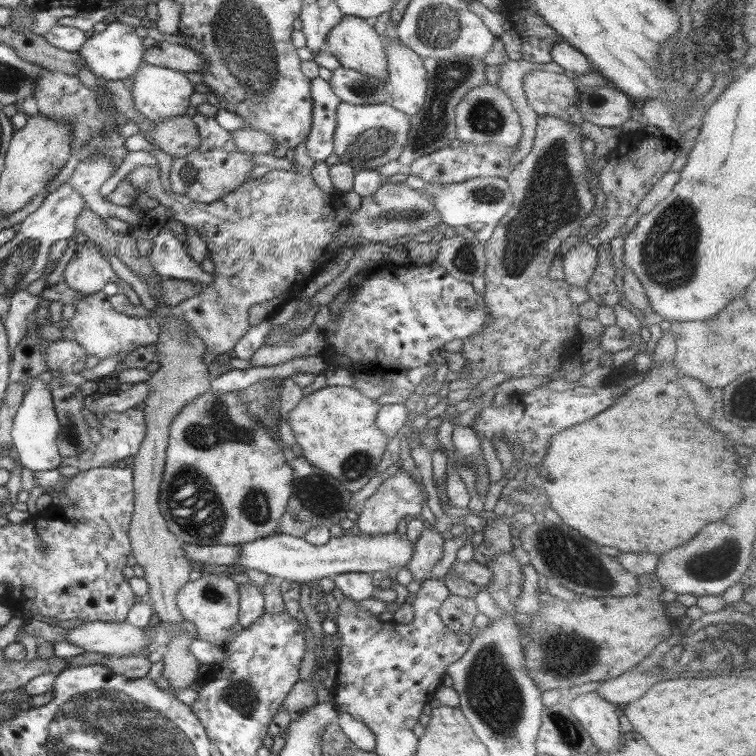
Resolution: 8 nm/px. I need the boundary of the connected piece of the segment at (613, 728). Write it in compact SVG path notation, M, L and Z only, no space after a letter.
M586 692L567 703L572 714L582 722L584 730L594 740L594 746L602 752L616 752L621 749L620 721L621 707L600 699L595 692Z

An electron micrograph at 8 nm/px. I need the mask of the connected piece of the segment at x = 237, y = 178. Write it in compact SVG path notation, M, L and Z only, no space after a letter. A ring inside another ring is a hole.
M196 113L192 120L199 128L201 147L183 158L173 158L172 168L170 168L171 192L188 196L198 204L211 204L223 198L224 194L233 192L247 180L250 171L256 167L250 161L250 157L255 154L240 152L234 144L231 134L216 122L214 116ZM186 165L190 165L196 171L196 177L189 186L182 181L182 169Z

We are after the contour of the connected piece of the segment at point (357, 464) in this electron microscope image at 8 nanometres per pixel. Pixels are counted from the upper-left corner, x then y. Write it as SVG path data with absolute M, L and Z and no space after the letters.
M327 386L302 397L298 406L289 412L287 422L303 450L302 460L324 470L354 493L378 472L389 443L388 436L375 426L380 409L380 403L355 387Z

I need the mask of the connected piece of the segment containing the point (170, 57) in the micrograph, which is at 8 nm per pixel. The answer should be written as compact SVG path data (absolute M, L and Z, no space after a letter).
M160 41L144 51L144 63L182 73L199 72L202 74L206 60L186 46Z

